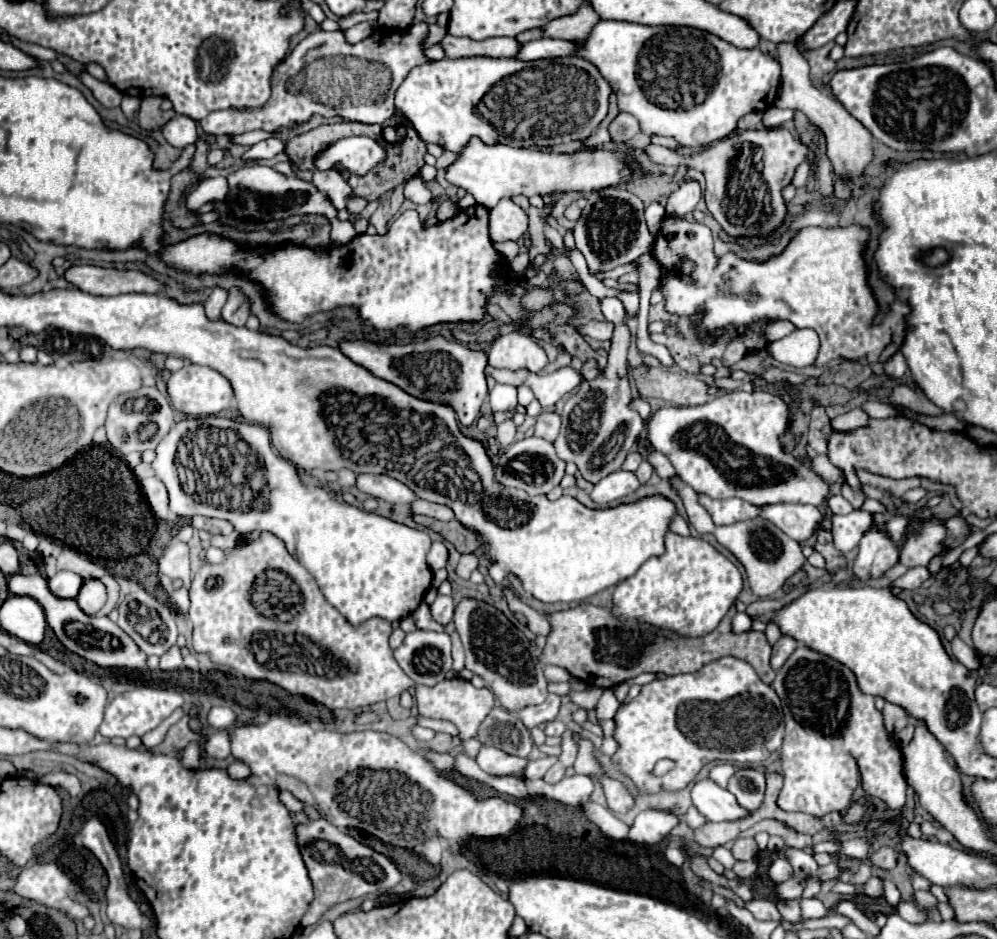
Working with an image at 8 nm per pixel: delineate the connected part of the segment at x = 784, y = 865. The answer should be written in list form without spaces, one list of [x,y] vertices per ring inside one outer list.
[[[776,858],[776,860],[772,862],[768,874],[770,874],[770,878],[772,878],[776,884],[780,884],[780,882],[786,882],[786,880],[792,876],[792,866],[790,866],[784,858]]]

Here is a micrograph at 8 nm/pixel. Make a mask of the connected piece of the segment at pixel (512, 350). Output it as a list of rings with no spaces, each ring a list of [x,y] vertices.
[[[512,332],[508,336],[500,336],[494,340],[490,348],[490,366],[494,368],[528,368],[538,372],[546,366],[548,356],[542,346],[536,344],[534,338]]]

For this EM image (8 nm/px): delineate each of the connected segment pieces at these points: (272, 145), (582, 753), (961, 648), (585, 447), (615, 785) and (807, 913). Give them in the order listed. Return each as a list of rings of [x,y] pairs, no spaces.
[[[268,138],[268,140],[262,140],[262,142],[250,146],[240,158],[242,158],[242,160],[264,160],[264,158],[274,158],[276,154],[282,152],[282,146],[284,146],[282,140]]]
[[[578,740],[578,758],[574,762],[576,774],[596,774],[600,772],[600,766],[594,756],[594,748],[590,740]]]
[[[957,634],[951,643],[951,647],[955,658],[969,670],[977,670],[981,666],[975,651],[965,644]]]
[[[618,298],[600,300],[602,314],[608,322],[616,324],[616,332],[612,338],[612,348],[608,352],[608,366],[604,368],[604,376],[582,382],[578,392],[566,400],[562,414],[562,430],[554,442],[558,458],[564,462],[574,462],[584,476],[584,480],[596,484],[608,474],[620,470],[628,452],[636,446],[640,432],[644,430],[644,420],[634,412],[628,404],[632,402],[632,388],[626,378],[628,374],[628,358],[626,350],[632,342],[630,330],[626,326],[626,310]]]
[[[602,778],[602,784],[604,784],[604,792],[606,792],[606,798],[608,798],[610,810],[626,812],[634,806],[634,798],[628,794],[628,790],[620,782],[610,780],[610,778]]]
[[[812,898],[812,904],[808,904],[808,900],[800,900],[800,908],[802,908],[802,918],[804,920],[828,916],[828,908],[818,898]]]

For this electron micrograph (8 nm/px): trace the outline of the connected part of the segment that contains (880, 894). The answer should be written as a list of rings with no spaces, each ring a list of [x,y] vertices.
[[[878,874],[870,876],[868,882],[860,888],[860,894],[868,896],[868,898],[872,898],[872,900],[880,900],[880,898],[884,898],[884,880],[882,880]]]

